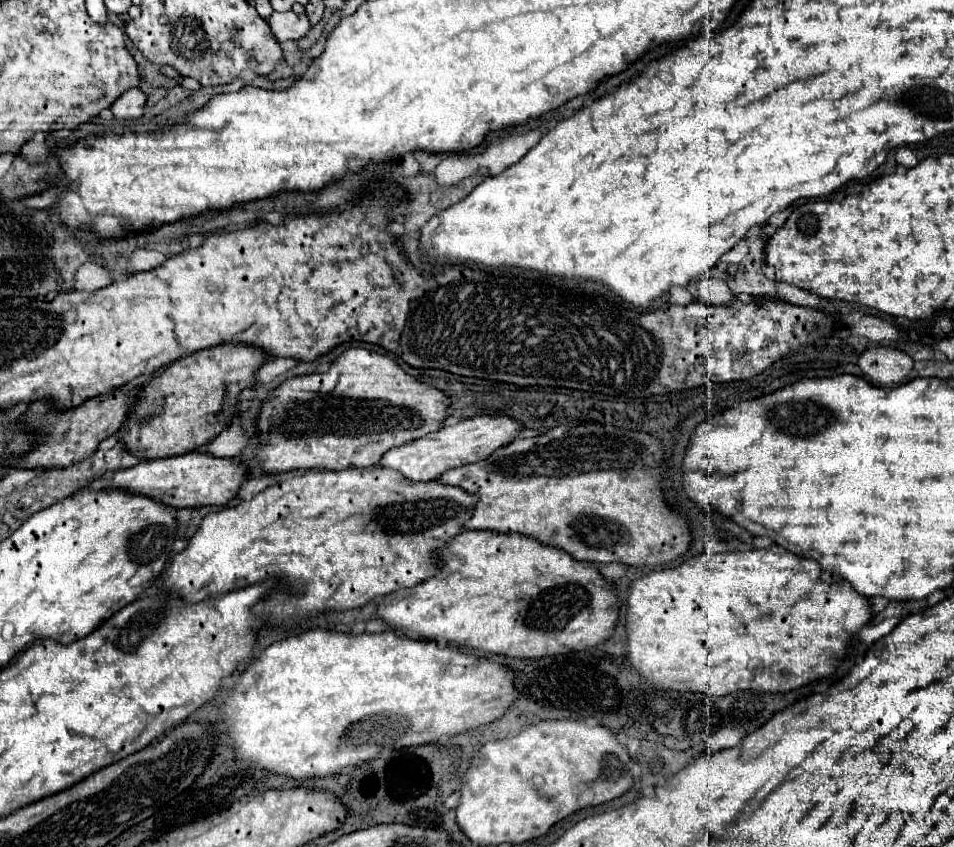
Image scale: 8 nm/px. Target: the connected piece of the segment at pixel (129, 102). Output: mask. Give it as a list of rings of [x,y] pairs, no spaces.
[[[129,88],[121,98],[115,100],[111,112],[115,118],[139,118],[145,110],[145,92],[141,88]]]

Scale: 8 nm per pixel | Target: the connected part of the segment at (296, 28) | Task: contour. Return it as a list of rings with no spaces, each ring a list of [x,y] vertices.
[[[273,12],[269,16],[269,26],[273,36],[277,38],[277,42],[285,42],[285,40],[299,40],[307,34],[307,30],[311,28],[311,22],[305,14],[295,14],[295,12]]]

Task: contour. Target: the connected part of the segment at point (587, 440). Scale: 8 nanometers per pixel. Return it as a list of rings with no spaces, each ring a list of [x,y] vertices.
[[[579,424],[579,426],[557,426],[547,430],[541,436],[535,438],[525,438],[525,440],[513,440],[511,444],[497,448],[489,458],[467,464],[467,466],[459,466],[459,468],[451,468],[449,472],[445,472],[441,478],[437,478],[437,482],[449,484],[449,486],[457,486],[465,492],[469,492],[471,496],[477,496],[475,508],[473,508],[473,516],[465,522],[463,530],[491,530],[491,532],[501,532],[501,534],[523,534],[529,538],[539,540],[545,546],[555,546],[565,550],[567,554],[571,554],[575,560],[579,562],[621,562],[621,564],[629,564],[629,566],[643,566],[643,564],[663,564],[663,562],[671,562],[675,558],[679,558],[687,548],[689,548],[689,530],[683,518],[679,518],[677,514],[673,514],[663,500],[663,492],[661,492],[661,456],[663,456],[663,448],[659,444],[659,440],[655,440],[653,436],[645,434],[645,432],[635,432],[635,430],[623,430],[611,424]]]

